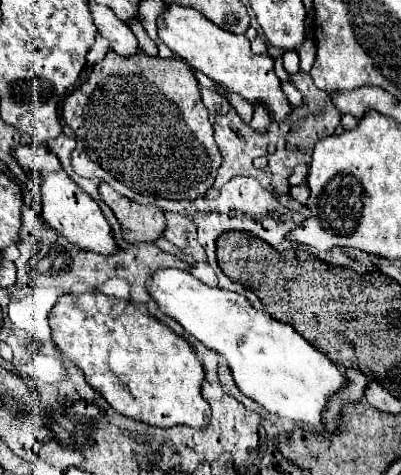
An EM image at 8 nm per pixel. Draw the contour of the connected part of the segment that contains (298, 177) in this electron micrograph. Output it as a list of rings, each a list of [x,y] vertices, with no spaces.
[[[304,164],[296,166],[296,168],[294,168],[294,172],[292,172],[292,174],[290,174],[290,178],[288,178],[288,184],[290,184],[290,186],[304,184],[304,182],[306,182],[306,174],[308,174],[308,166],[304,166]]]

